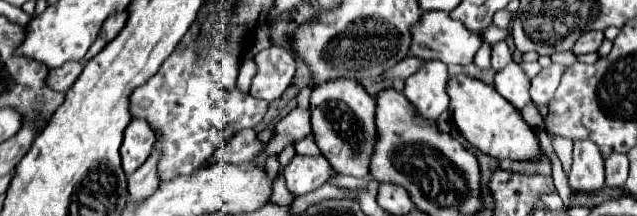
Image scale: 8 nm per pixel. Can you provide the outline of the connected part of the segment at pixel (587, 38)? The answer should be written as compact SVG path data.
M585 32L573 46L573 54L579 56L579 54L595 52L595 50L599 50L601 42L603 42L603 32Z

